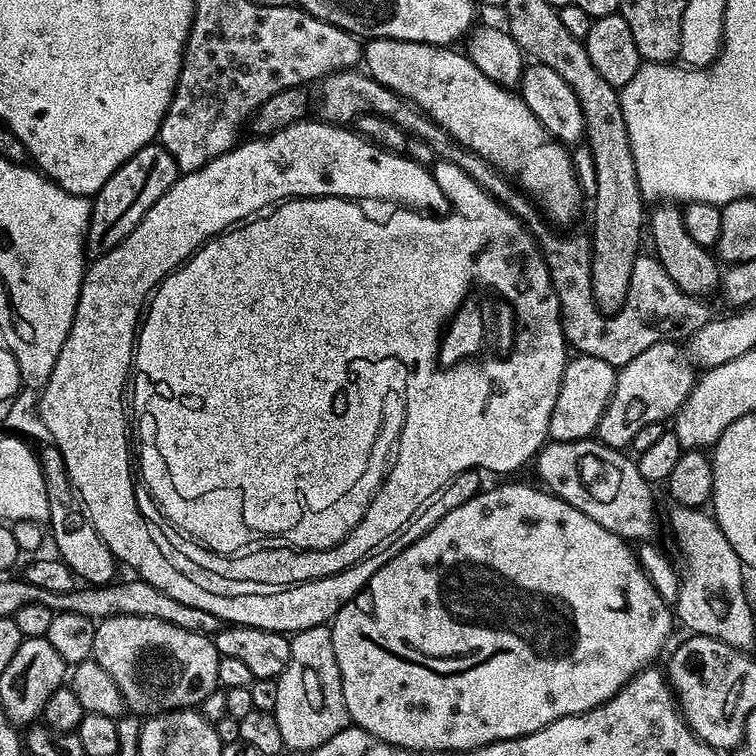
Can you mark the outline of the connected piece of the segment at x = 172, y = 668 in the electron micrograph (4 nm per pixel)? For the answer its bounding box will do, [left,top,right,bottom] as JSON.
[91,616,221,714]

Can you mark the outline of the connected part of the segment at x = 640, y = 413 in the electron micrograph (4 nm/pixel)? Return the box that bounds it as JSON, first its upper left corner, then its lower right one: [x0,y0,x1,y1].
[596,341,696,449]

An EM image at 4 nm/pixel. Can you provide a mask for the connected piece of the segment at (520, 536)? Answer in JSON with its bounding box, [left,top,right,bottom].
[330,484,674,754]

